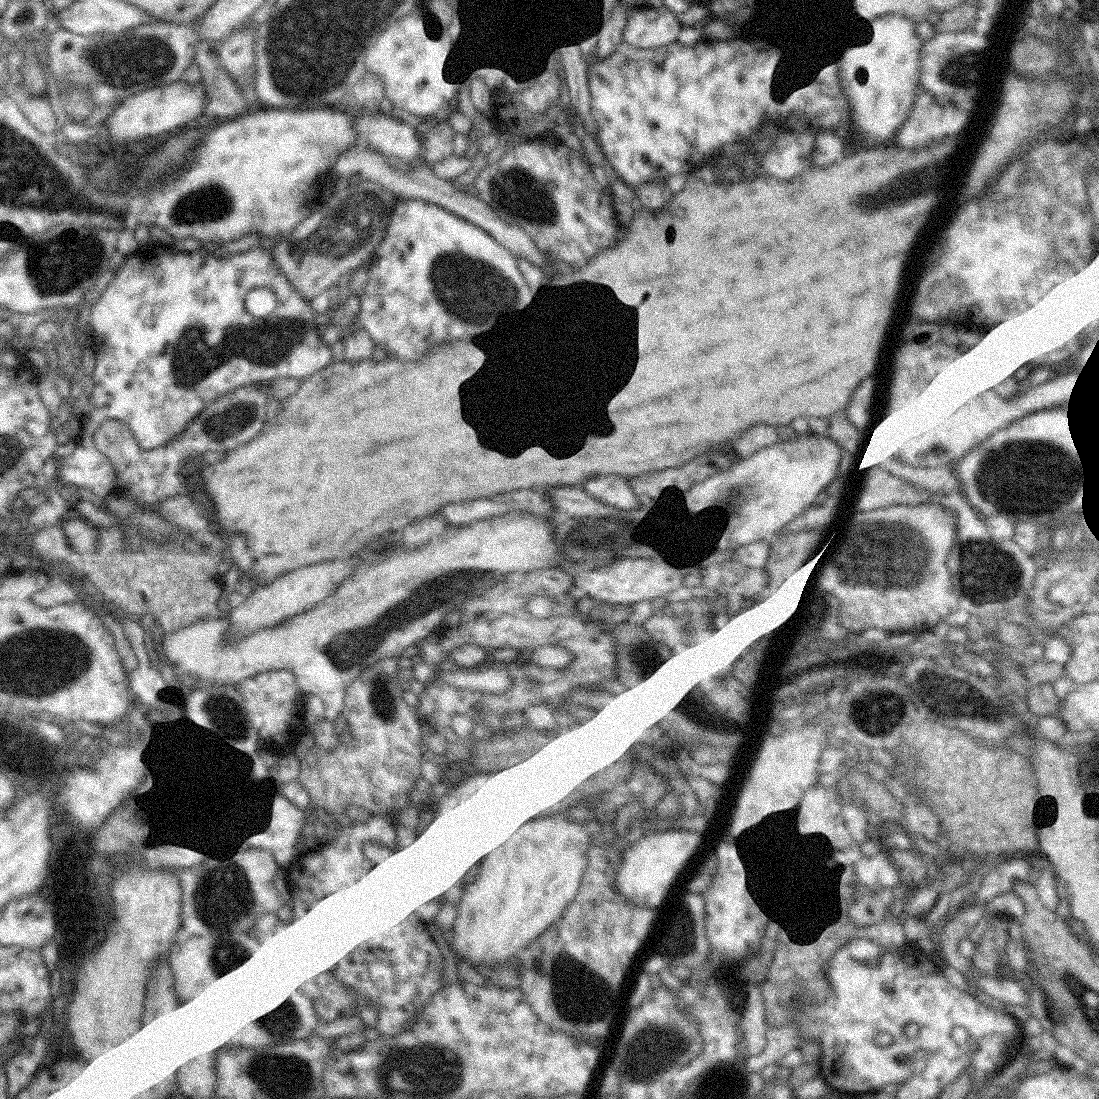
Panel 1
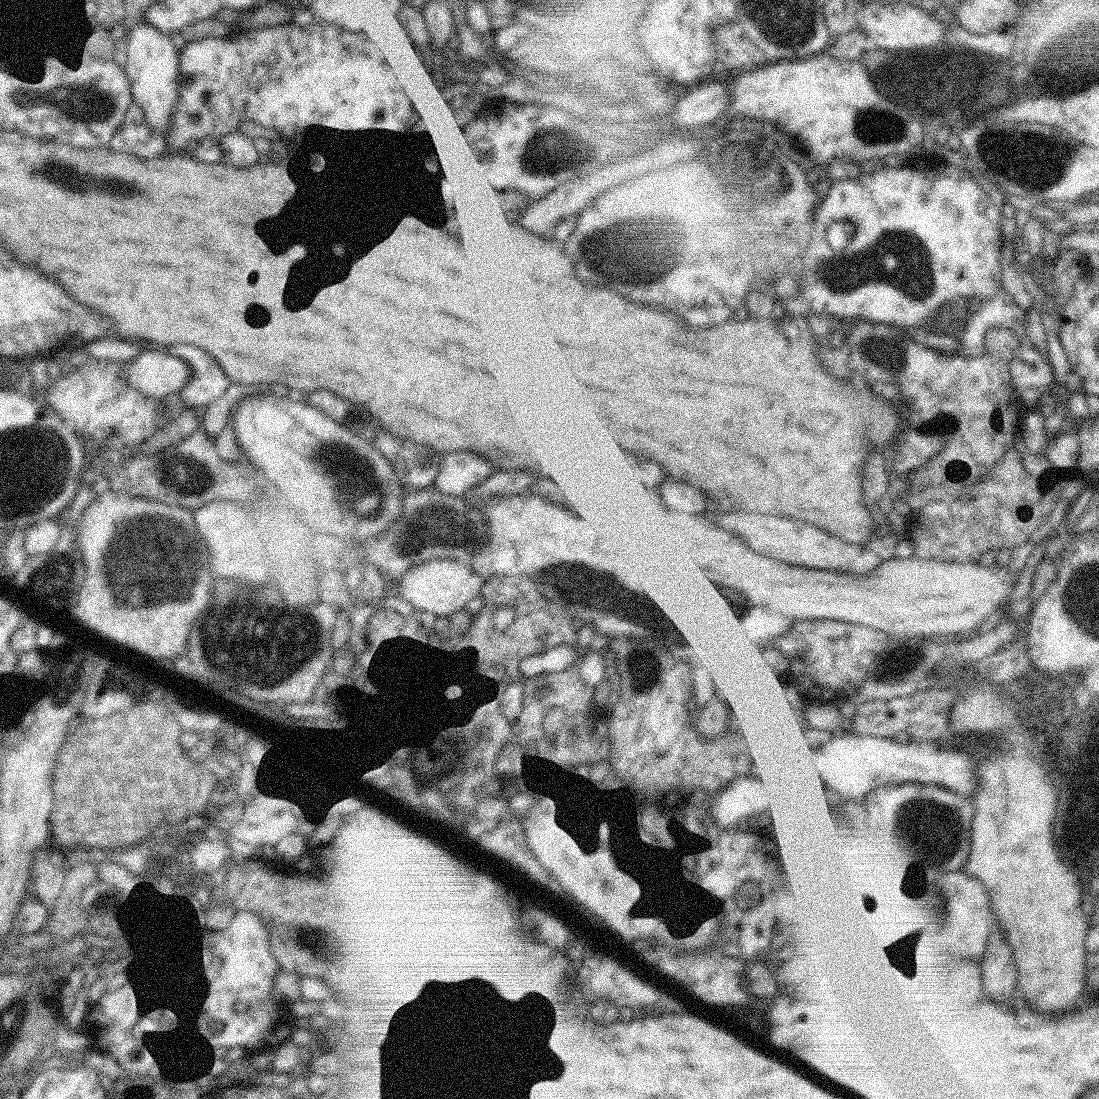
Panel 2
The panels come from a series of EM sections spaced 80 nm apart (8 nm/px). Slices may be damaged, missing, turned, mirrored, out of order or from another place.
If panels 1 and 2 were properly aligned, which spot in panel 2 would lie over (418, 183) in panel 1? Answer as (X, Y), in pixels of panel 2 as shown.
(690, 142)

